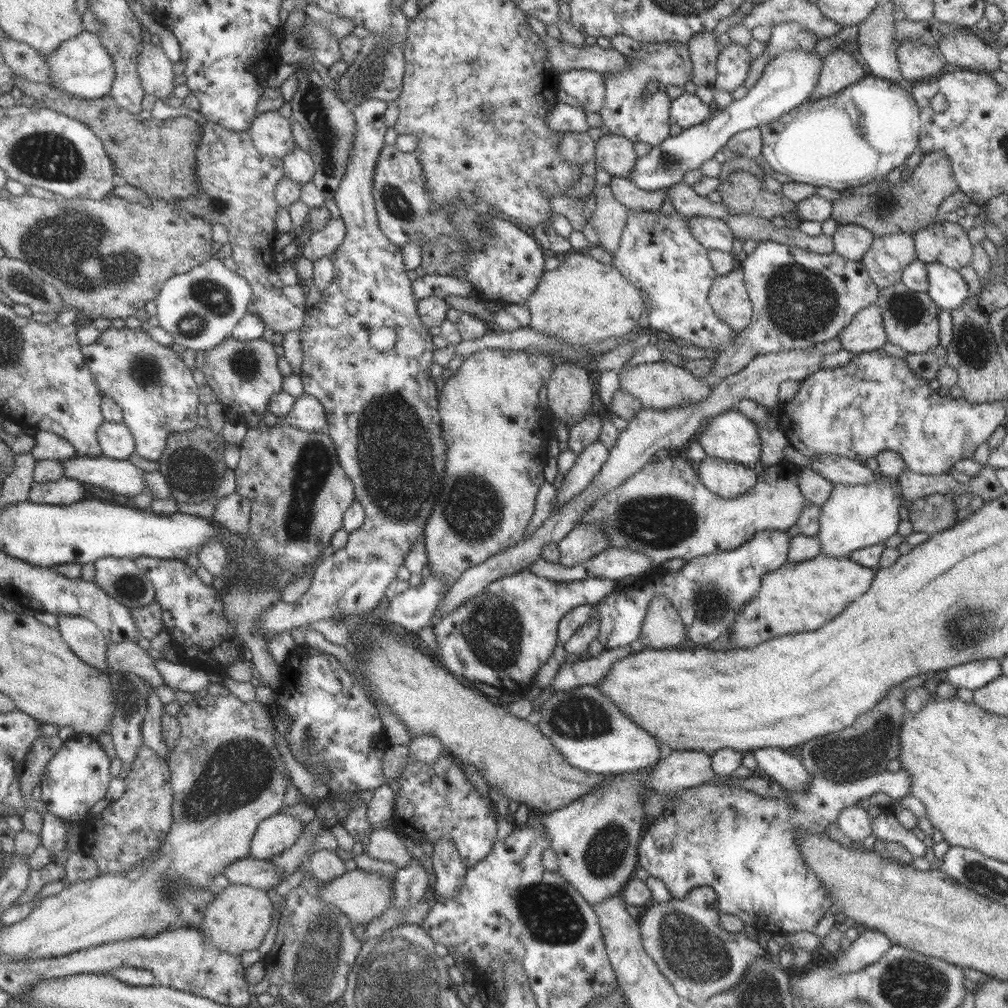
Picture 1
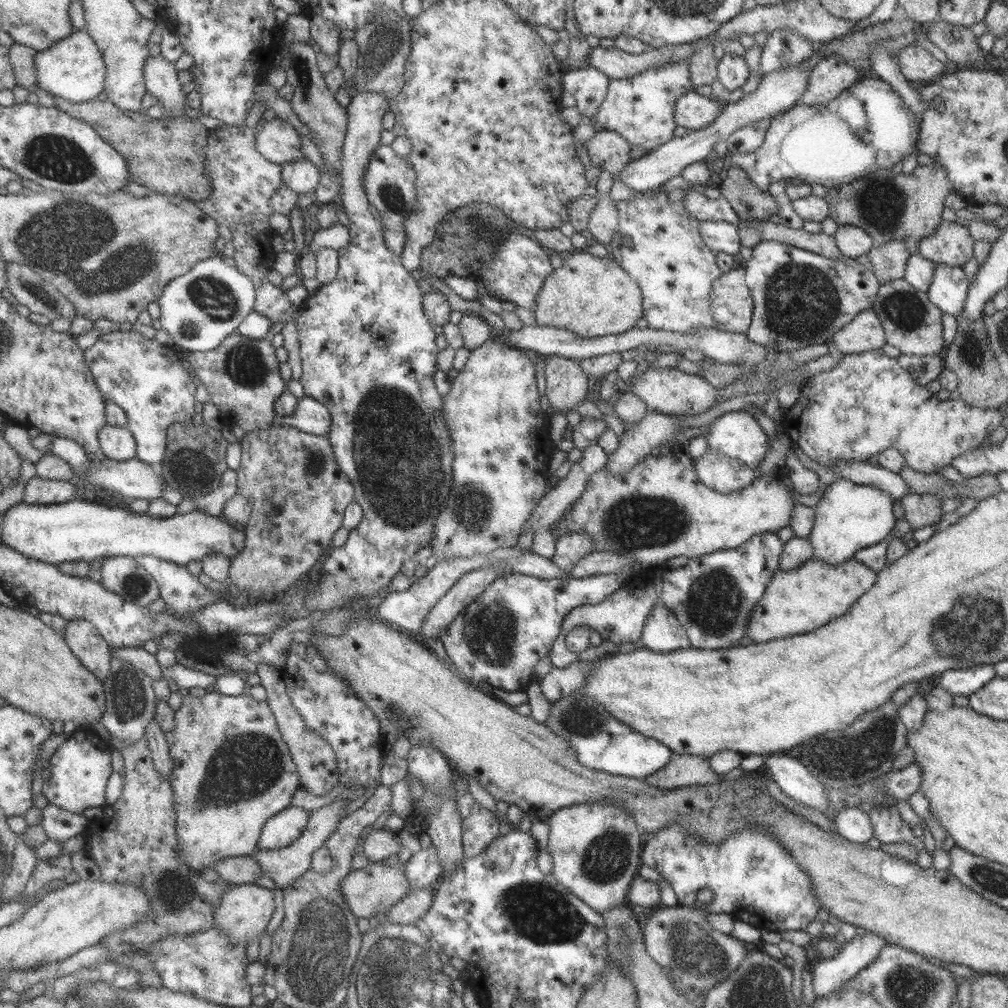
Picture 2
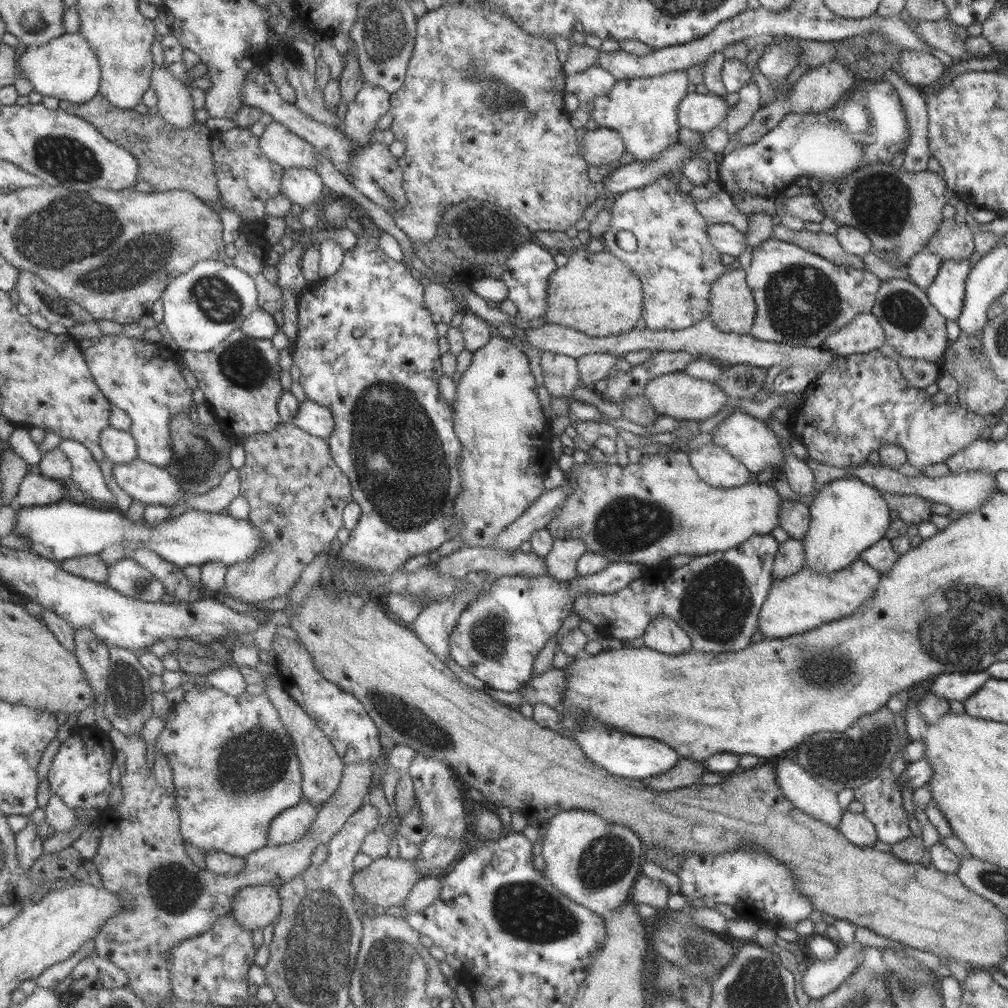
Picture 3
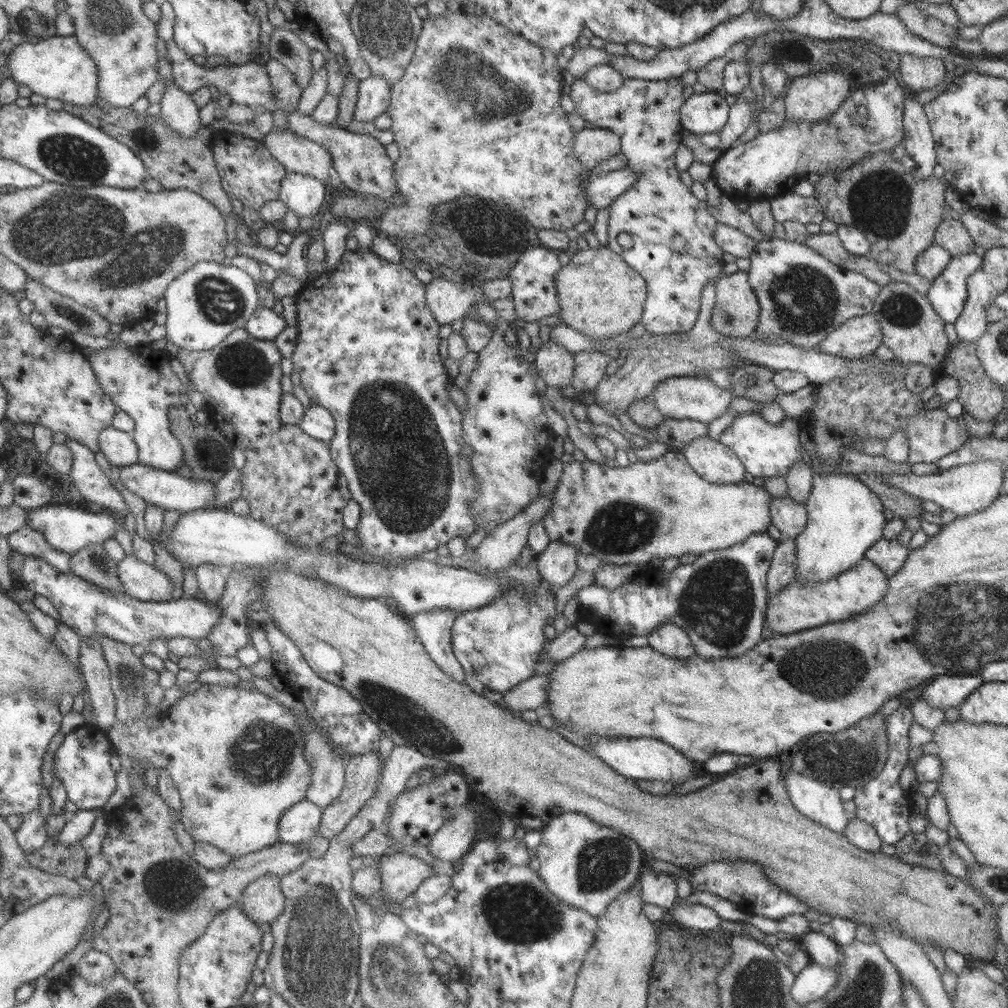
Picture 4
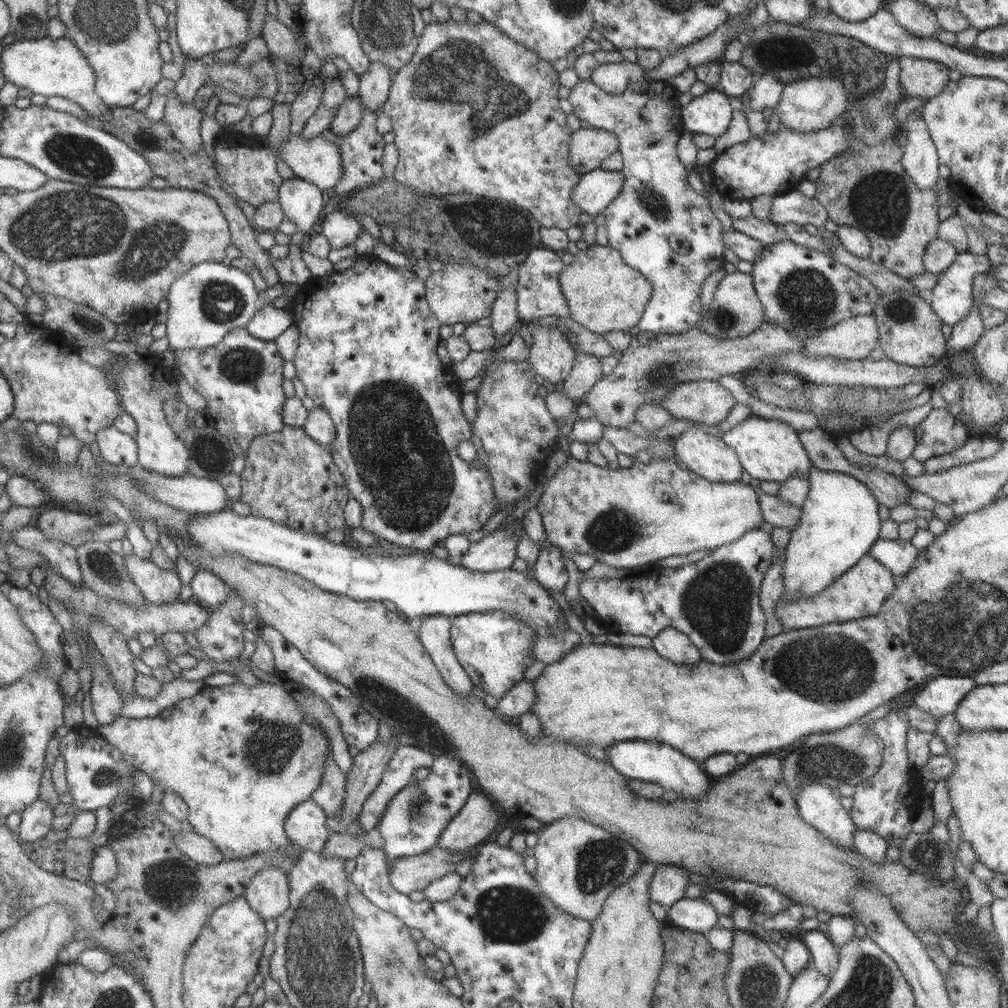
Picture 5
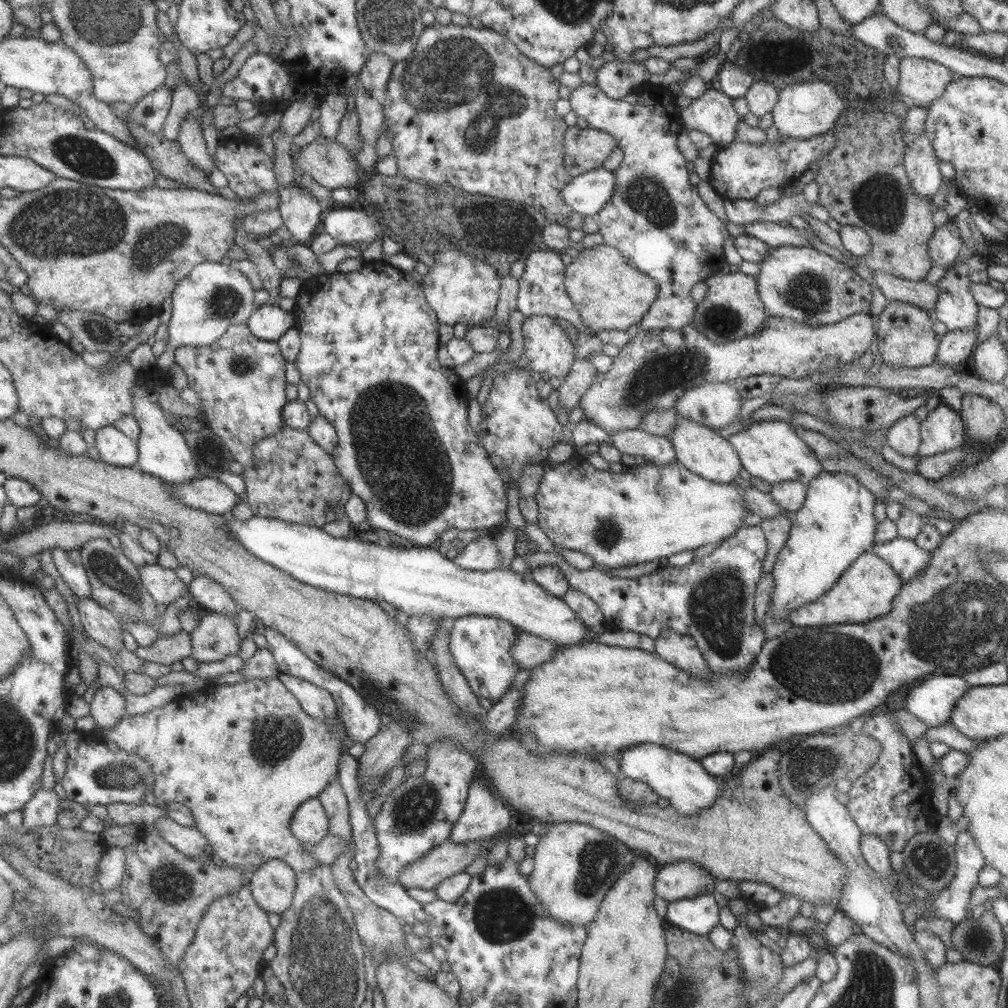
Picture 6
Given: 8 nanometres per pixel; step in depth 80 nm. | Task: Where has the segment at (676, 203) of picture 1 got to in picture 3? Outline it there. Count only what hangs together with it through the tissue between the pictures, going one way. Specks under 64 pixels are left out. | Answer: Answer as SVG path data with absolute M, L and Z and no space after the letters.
M723 190L706 200L695 199L695 210L703 217L707 225L729 224L744 233L749 224L746 215L737 210L729 194Z

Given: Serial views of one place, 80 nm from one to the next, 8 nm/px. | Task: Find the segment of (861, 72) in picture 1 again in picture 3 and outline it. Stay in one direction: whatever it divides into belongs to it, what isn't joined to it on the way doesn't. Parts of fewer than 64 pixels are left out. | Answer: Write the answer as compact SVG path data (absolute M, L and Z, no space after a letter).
M835 59L805 71L792 85L790 112L805 114L830 109L852 87L853 80L853 73Z

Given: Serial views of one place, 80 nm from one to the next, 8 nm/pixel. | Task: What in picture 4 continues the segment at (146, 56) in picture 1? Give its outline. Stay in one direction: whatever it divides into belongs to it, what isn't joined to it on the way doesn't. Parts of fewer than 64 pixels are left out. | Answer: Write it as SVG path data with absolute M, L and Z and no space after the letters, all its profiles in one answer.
M159 76L164 92L159 100L159 118L182 137L191 138L203 126L199 123L198 106L190 94L184 93L171 79Z

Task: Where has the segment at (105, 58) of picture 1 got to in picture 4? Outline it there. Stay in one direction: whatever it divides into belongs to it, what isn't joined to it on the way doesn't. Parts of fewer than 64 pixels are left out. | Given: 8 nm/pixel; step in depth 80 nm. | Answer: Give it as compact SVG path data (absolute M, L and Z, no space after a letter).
M73 34L71 35L53 35L45 40L35 42L22 42L13 47L8 54L7 70L9 78L17 84L21 83L31 89L33 94L39 94L43 98L57 98L63 103L69 103L77 106L91 106L98 98L98 72L93 59L86 53L86 50L77 42Z

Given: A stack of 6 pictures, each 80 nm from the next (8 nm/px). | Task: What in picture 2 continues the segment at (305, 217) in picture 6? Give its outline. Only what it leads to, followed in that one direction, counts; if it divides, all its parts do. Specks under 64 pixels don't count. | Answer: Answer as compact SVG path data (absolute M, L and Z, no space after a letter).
M299 157L281 165L282 185L287 186L293 194L297 194L297 198L301 194L313 193L320 172L308 159Z

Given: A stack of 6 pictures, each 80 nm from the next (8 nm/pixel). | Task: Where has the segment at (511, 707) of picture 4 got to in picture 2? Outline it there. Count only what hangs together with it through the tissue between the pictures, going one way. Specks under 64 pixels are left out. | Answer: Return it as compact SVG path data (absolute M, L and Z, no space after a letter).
M578 659L565 668L552 667L548 674L537 681L545 700L553 704L555 700L579 690L579 687L583 687L581 683L591 675L591 669L595 664L595 660L581 661Z

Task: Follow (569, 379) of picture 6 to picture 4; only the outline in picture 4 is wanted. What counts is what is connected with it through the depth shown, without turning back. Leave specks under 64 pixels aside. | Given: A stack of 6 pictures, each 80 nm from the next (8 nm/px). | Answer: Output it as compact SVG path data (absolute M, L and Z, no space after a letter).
M582 350L577 354L573 354L574 358L574 375L571 379L570 386L573 387L579 394L583 392L584 395L591 393L596 388L597 383L604 377L610 357L605 355L601 350L599 352Z

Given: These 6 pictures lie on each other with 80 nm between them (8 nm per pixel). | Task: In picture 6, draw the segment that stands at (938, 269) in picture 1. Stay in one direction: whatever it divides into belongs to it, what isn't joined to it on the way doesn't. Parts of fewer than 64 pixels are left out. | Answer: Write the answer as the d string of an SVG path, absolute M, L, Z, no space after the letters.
M969 256L959 266L949 268L936 282L933 317L947 330L976 327L978 304L970 291L972 280L969 273L985 271L987 266L985 256Z

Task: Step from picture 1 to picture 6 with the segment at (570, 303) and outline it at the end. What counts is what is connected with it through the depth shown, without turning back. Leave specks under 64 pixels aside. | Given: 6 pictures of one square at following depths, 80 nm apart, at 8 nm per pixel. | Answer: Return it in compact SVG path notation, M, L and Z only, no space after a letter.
M603 243L591 247L585 245L584 250L581 250L577 258L573 259L571 264L565 268L563 284L567 296L571 299L574 308L579 313L581 323L593 335L596 335L601 330L625 331L629 326L639 324L640 318L655 300L658 291L657 284L649 276L631 267L621 257L619 251Z

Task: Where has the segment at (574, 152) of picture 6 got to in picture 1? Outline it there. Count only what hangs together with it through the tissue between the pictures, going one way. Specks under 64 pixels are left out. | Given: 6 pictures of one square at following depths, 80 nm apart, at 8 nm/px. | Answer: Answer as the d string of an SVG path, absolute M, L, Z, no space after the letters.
M609 133L601 135L594 142L594 165L602 168L610 176L622 176L628 178L635 166L637 156L633 149L633 143L623 136Z

